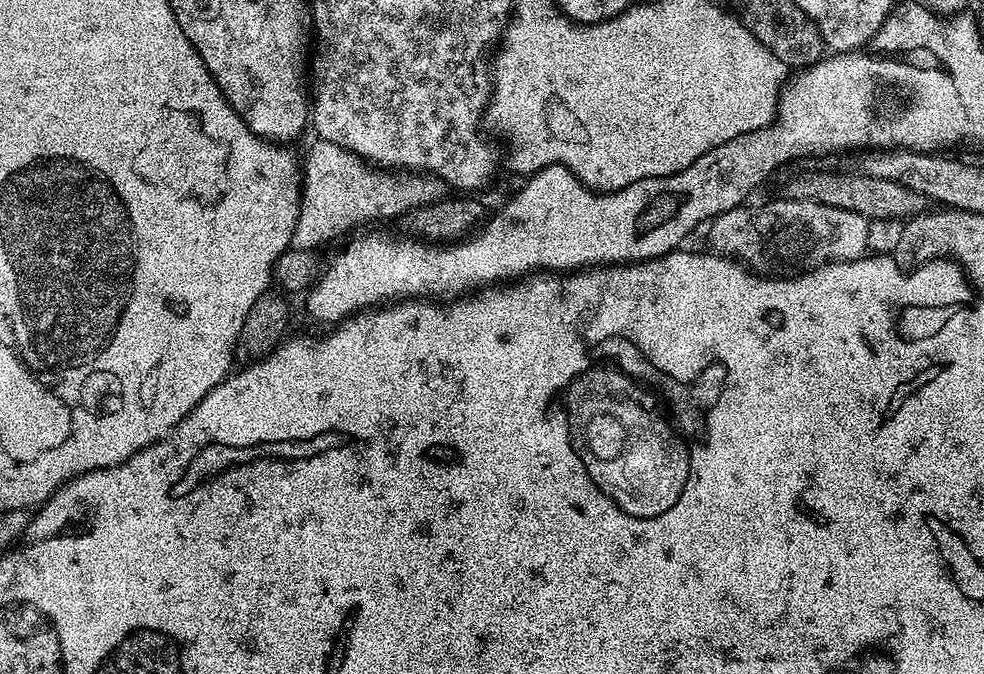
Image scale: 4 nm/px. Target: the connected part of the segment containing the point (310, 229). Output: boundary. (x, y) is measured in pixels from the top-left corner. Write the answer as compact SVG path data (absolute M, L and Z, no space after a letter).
M319 138L313 141L304 160L302 156L304 192L300 196L300 213L291 243L291 247L303 252L319 249L319 244L334 239L355 224L364 224L367 220L390 220L394 216L398 218L449 195L450 189L443 180L389 174L358 154L342 146L334 146L334 142Z

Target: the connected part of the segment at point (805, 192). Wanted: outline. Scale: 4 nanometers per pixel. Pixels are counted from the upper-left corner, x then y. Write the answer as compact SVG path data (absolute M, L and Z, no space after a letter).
M863 171L856 172L804 172L796 176L782 192L785 200L805 200L818 202L822 206L834 206L838 210L850 210L862 214L867 220L899 220L904 222L917 216L929 207L930 202L922 194L890 182L886 178L865 176Z

